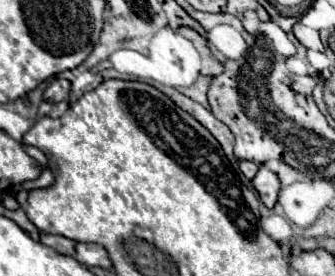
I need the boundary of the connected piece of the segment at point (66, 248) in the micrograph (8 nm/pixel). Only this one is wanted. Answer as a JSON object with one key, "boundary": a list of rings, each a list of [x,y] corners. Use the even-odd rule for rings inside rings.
{"boundary":[[[41,235],[39,241],[51,249],[55,249],[57,253],[63,253],[63,255],[75,253],[75,241],[63,237],[63,235]]]}

